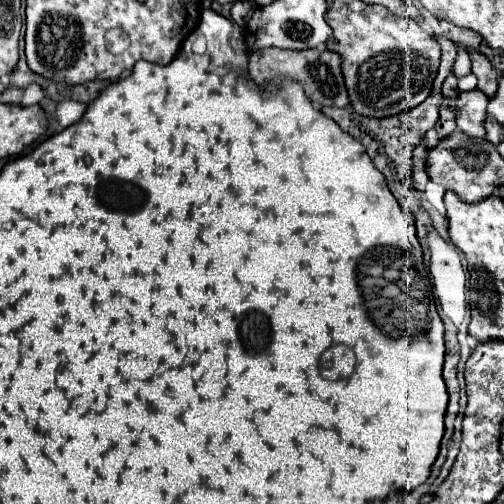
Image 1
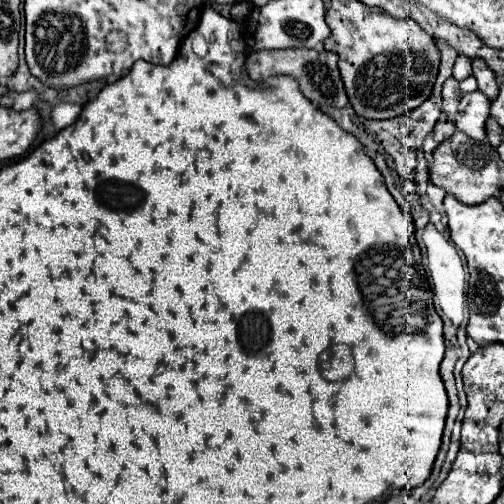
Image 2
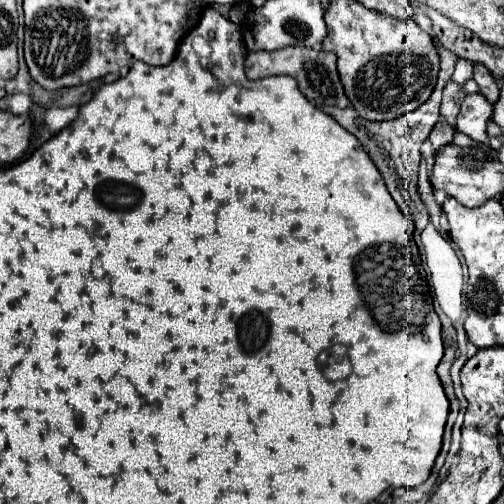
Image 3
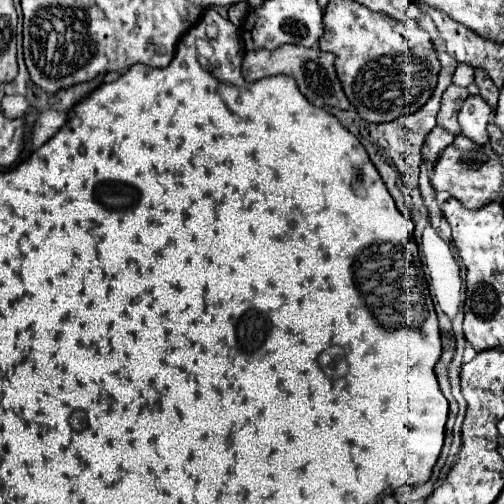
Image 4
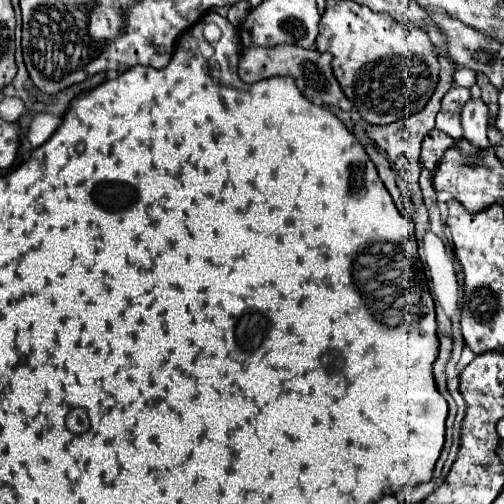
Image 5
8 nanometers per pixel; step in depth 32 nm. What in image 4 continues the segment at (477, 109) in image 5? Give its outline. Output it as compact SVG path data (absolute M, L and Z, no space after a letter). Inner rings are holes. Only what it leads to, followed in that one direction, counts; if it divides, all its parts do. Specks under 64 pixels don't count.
M470 96L458 116L462 134L466 138L470 138L472 142L476 142L478 146L486 146L488 144L488 134L486 134L486 126L490 122L492 110L490 106L480 98L480 96Z

